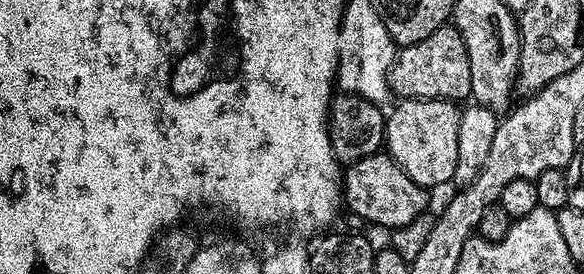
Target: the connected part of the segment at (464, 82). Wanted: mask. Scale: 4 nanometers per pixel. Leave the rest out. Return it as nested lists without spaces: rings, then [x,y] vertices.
[[[444,26],[431,32],[416,44],[400,47],[395,53],[395,61],[387,82],[392,93],[404,100],[449,100],[460,102],[471,96],[471,75],[469,56],[460,38],[459,31],[453,26]]]

